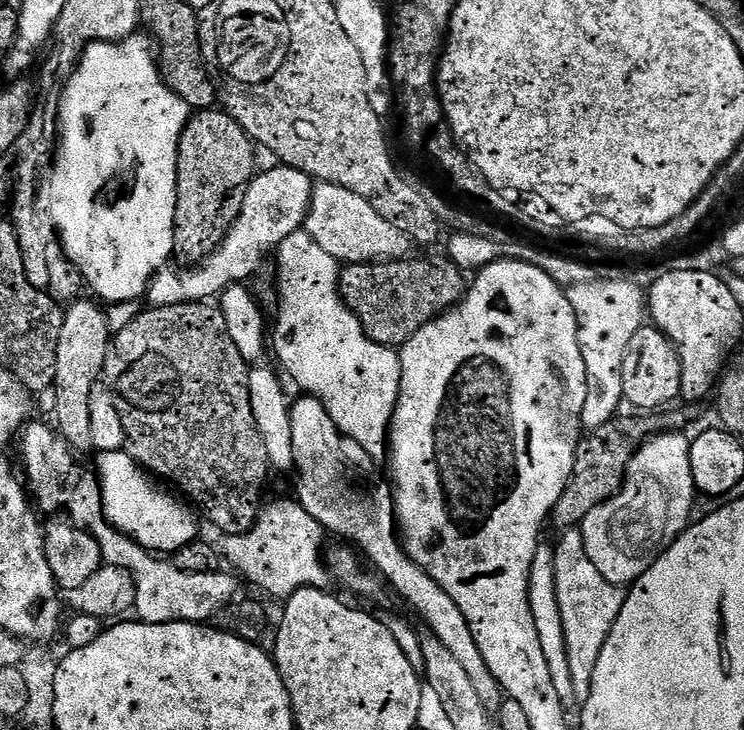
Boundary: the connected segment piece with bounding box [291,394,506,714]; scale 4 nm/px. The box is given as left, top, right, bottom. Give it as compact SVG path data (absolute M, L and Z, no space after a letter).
M307 394L291 405L292 429L294 430L294 477L296 476L295 499L318 522L325 533L341 536L341 541L351 542L366 557L367 563L382 577L385 585L392 588L424 619L424 628L433 632L454 654L456 661L466 670L482 706L490 713L499 713L505 694L500 689L500 681L494 678L474 634L466 614L458 610L454 598L409 558L404 541L398 531L396 519L396 497L391 483L379 472L377 461L368 459L368 455L358 446L358 442L349 440L330 418L330 414L315 396Z

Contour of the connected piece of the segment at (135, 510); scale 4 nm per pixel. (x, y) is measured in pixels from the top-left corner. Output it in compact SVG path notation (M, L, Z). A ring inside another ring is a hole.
M102 452L95 458L94 468L100 482L104 517L112 527L153 554L171 554L197 539L197 517L192 517L174 497L155 488L153 477L137 464L129 452Z

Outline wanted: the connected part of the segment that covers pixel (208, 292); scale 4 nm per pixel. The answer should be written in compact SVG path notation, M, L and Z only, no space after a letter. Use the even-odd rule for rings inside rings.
M275 167L253 176L246 190L246 202L242 202L242 210L234 226L212 255L195 267L180 270L184 272L175 272L172 266L168 266L152 277L146 293L147 303L151 307L208 302L219 297L232 284L248 282L248 279L251 281L260 268L260 259L271 248L279 249L303 229L304 221L308 219L308 208L312 204L314 181L302 170Z

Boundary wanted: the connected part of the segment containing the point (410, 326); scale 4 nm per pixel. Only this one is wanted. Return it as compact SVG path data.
M416 259L350 264L341 271L340 295L360 320L367 336L379 344L403 346L422 326L449 312L464 298L465 273L451 260Z

